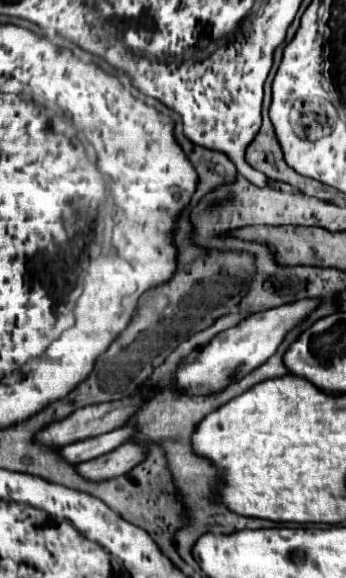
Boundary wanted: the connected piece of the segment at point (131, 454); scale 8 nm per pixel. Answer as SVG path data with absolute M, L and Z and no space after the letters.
M126 442L126 444L118 446L116 450L104 454L104 456L76 464L74 470L86 480L102 482L102 480L110 480L110 478L116 478L120 474L126 474L128 470L132 470L142 460L144 460L144 450L136 444Z

